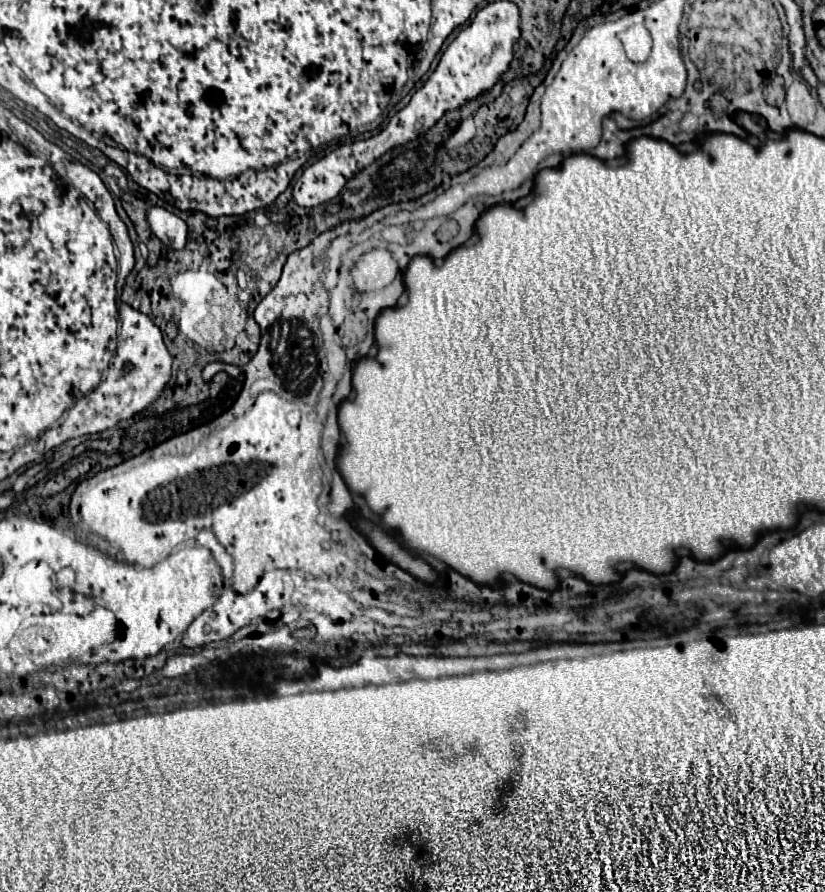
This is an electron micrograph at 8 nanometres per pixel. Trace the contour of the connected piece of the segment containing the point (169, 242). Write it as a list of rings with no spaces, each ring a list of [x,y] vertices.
[[[150,208],[148,210],[148,224],[152,228],[152,232],[170,248],[178,250],[184,248],[186,244],[186,224],[184,220],[180,220],[176,214],[168,212],[166,208]]]

